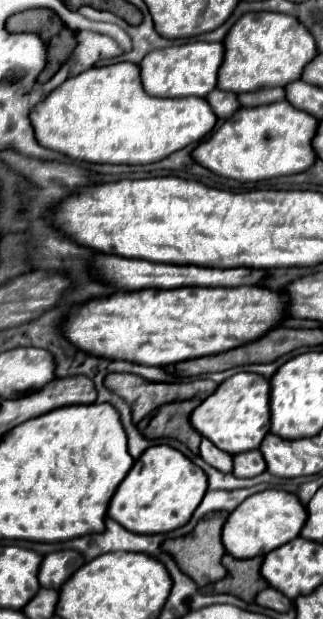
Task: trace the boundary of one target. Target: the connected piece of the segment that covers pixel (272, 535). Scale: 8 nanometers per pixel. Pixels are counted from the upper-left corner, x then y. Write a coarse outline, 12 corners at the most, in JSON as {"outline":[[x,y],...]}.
{"outline":[[265,490],[223,526],[235,558],[265,556],[297,538],[307,510],[295,494]]}

